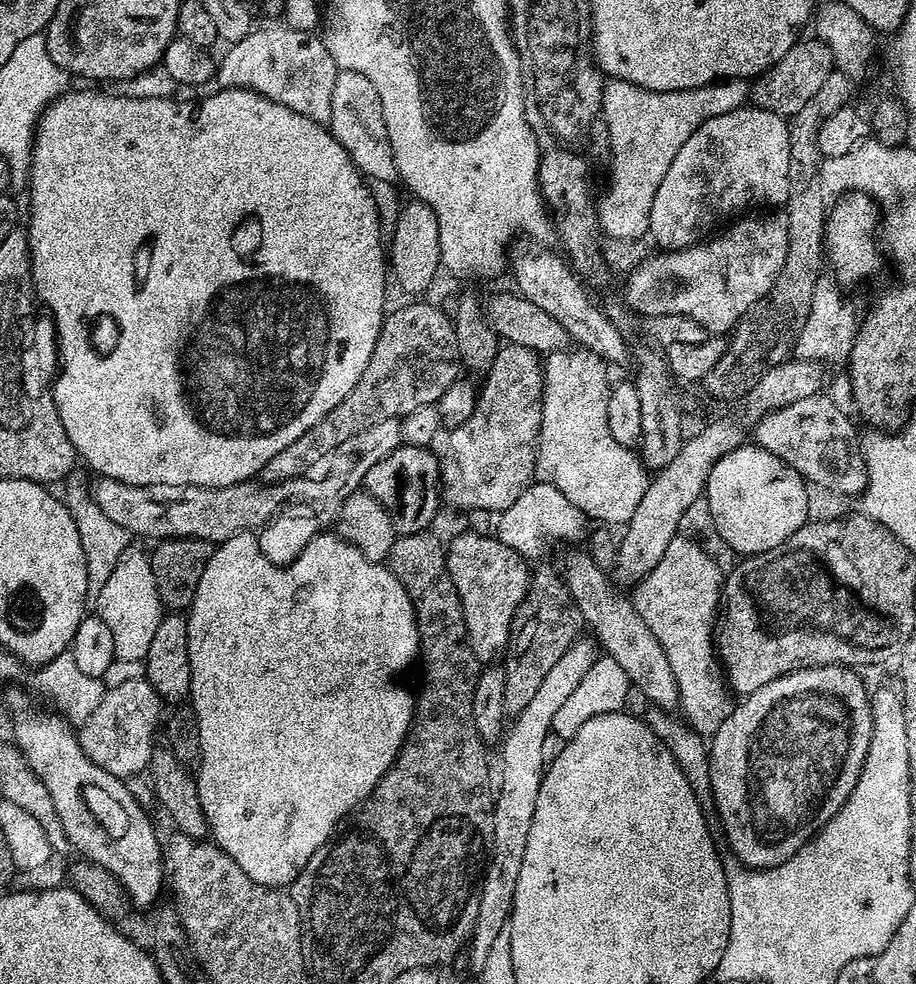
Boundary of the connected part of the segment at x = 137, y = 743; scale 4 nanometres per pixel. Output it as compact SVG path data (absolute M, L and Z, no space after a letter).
M146 678L140 680L124 680L105 691L102 702L86 718L78 728L78 739L86 758L102 770L121 778L136 776L145 771L150 762L150 754L156 740L156 727L161 727L160 695L152 689L152 684Z

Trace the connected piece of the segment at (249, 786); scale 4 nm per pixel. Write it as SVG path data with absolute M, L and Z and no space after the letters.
M251 531L240 532L237 536L232 536L229 540L219 541L219 543L213 547L212 557L208 560L208 568L202 570L202 578L198 578L198 586L196 587L194 598L192 599L192 607L187 609L186 612L186 619L188 622L188 653L190 654L190 674L192 675L190 707L196 714L196 725L198 726L198 734L200 735L200 762L198 765L198 775L196 776L196 789L200 795L202 810L206 814L208 830L214 843L217 844L227 856L234 858L234 862L238 862L238 866L242 866L244 873L250 878L254 878L254 882L258 882L267 888L283 889L285 886L291 885L292 881L295 880L296 875L306 866L306 862L310 862L310 858L313 854L316 853L327 840L332 839L341 821L349 814L355 812L356 809L367 800L368 796L374 790L376 783L386 774L386 770L390 770L390 766L396 760L396 755L398 755L401 748L404 747L404 742L408 739L408 729L412 726L412 717L414 715L413 697L411 695L407 696L407 694L396 685L396 680L392 677L395 672L402 671L411 660L413 663L413 661L417 659L420 651L420 635L416 629L416 615L412 609L410 598L406 594L406 590L402 584L398 582L396 575L383 563L368 560L356 547L354 547L354 545L347 544L346 541L340 537L333 537L332 540L332 556L328 552L307 550L301 553L301 555L291 564L286 564L283 567L271 564L267 558L260 553L257 537L253 535Z

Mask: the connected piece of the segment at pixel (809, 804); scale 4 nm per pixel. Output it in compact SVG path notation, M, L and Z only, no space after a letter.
M824 664L820 668L799 668L788 672L784 676L766 682L758 690L739 701L740 705L733 707L728 716L718 726L716 732L711 733L708 757L710 758L710 782L707 787L712 791L712 800L716 803L716 812L720 815L720 824L724 827L724 836L728 839L731 855L740 861L741 865L753 870L773 868L786 862L803 845L807 844L824 823L841 808L846 798L854 790L864 765L864 759L870 746L872 737L872 706L870 692L864 689L864 684L855 676L853 669L838 664Z

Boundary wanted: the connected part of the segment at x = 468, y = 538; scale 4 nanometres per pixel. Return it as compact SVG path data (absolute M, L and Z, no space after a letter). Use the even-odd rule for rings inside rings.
M460 532L452 541L447 541L446 555L448 573L462 602L472 653L488 652L488 662L495 661L492 652L500 656L507 649L512 635L512 619L528 593L530 568L524 565L527 564L525 557L510 550L510 546L497 540L495 535L480 537L476 532Z

